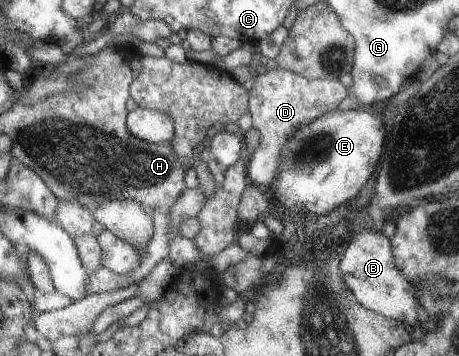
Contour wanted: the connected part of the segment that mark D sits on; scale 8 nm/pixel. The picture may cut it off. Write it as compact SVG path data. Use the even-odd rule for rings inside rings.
M277 67L267 72L255 73L255 84L251 89L251 100L249 103L250 113L253 118L253 126L261 133L262 139L260 147L252 156L248 175L252 183L259 186L268 186L274 183L282 173L284 167L283 151L290 143L290 140L303 128L312 124L318 118L325 117L326 114L334 113L338 104L347 97L348 90L342 86L339 81L330 81L329 79L310 79L302 74L294 73Z

